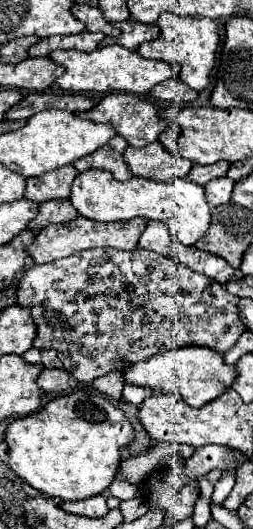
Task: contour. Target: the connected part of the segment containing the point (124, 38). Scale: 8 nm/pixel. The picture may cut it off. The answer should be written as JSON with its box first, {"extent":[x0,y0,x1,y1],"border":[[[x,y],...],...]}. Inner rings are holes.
{"extent":[100,19,160,49],"border":[[[128,19],[128,21],[120,21],[120,23],[114,23],[122,33],[118,37],[104,37],[100,47],[106,47],[106,45],[112,45],[112,43],[118,43],[126,49],[136,49],[140,43],[144,41],[154,41],[158,39],[160,31],[156,25],[146,25],[146,23],[138,23],[134,19]]]}

